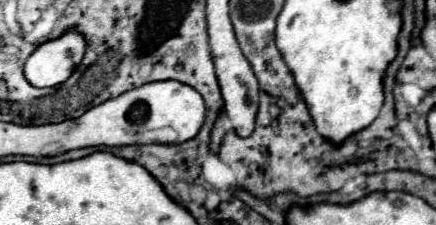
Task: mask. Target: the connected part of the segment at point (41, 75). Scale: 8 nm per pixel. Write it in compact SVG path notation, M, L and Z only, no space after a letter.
M70 27L58 39L42 43L24 65L24 75L34 87L54 87L66 81L82 61L86 49L84 35Z

